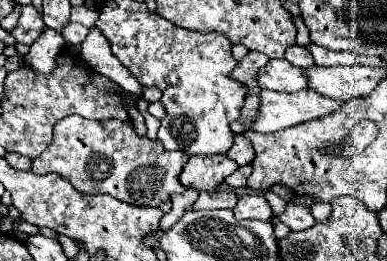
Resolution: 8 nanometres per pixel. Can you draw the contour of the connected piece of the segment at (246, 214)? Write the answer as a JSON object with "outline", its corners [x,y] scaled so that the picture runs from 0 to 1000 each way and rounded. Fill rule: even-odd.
{"outline":[[[633,743],[633,751],[623,751],[612,766],[612,789],[602,797],[602,820],[607,820],[612,843],[633,843],[633,835],[695,843],[705,828],[685,751],[664,751],[664,743]]]}

